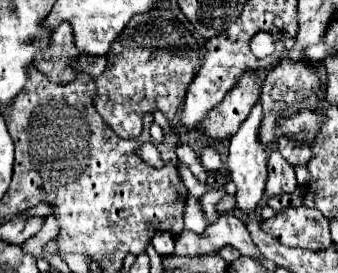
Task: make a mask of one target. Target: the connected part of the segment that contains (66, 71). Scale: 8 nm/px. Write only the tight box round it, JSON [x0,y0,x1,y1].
[35,24,77,84]

